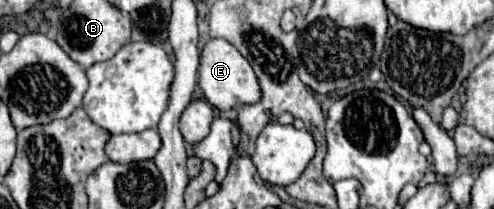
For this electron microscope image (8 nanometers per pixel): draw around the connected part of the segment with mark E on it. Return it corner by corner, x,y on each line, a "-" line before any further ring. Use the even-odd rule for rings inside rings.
210,39
204,45
198,67
198,87
202,89
204,97
220,111
228,111
244,103
256,103
260,99
260,87
252,71
252,65
226,39

